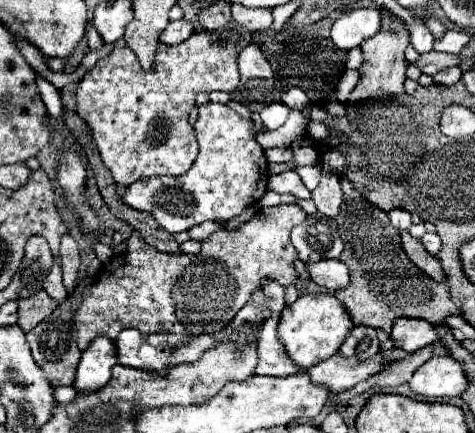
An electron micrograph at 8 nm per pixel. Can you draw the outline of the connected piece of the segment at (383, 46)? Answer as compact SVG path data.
M384 17L386 25L394 25L396 31L380 31L374 37L362 41L360 49L364 55L364 63L358 69L360 71L360 81L354 87L354 91L348 97L348 105L360 105L366 101L378 101L394 95L404 93L404 81L406 81L406 59L404 59L404 49L410 43L410 35L406 33L406 27L402 27L402 21Z

